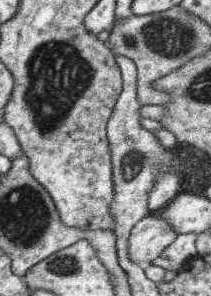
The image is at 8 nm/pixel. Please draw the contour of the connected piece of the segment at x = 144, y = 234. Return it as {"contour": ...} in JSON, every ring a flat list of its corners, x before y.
{"contour":[[157,214,145,215,136,222,128,239,128,258,144,267,152,264,167,249,178,234]]}

